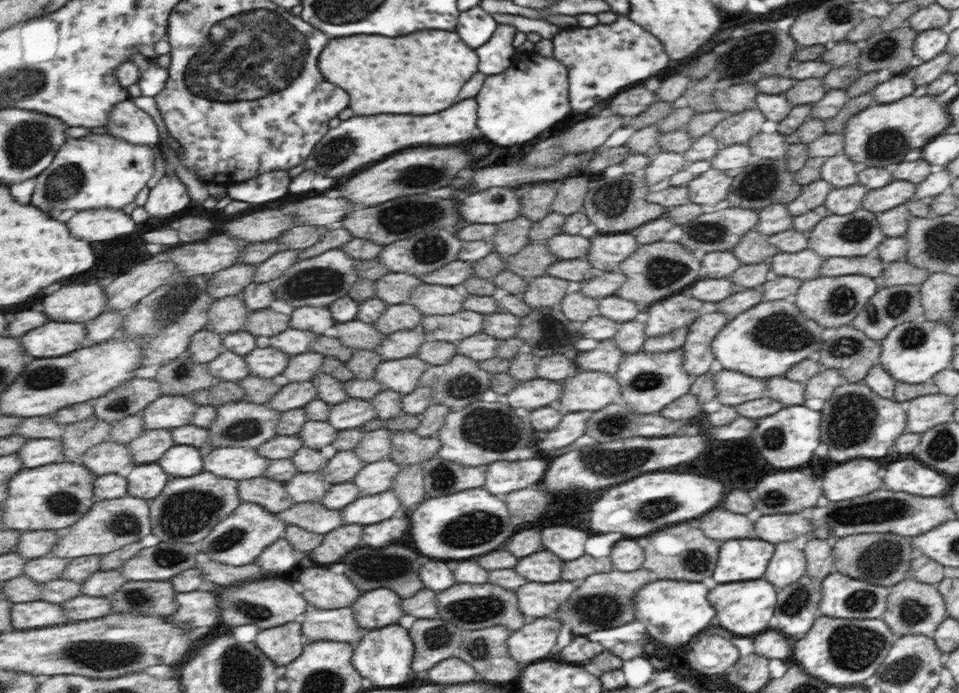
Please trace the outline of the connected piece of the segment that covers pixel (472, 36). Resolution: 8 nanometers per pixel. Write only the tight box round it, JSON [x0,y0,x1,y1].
[457,6,499,50]

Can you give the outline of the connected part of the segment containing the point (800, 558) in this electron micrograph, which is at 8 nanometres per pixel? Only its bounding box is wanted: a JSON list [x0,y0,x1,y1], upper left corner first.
[762,542,806,589]

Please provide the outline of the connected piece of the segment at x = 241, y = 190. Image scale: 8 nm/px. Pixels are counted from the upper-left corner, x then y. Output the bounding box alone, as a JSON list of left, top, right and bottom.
[229,170,291,204]

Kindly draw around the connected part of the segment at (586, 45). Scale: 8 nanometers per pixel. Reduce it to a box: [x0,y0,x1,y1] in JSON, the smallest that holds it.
[553,16,669,112]

